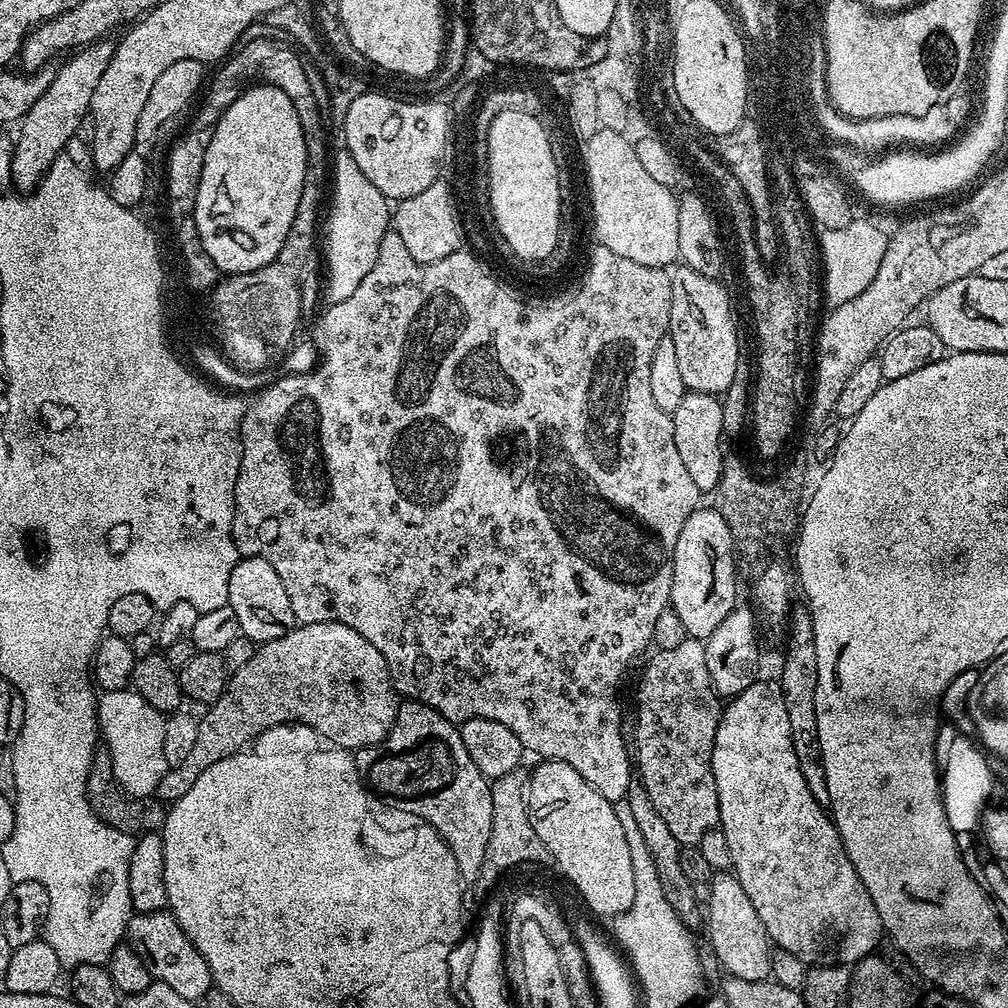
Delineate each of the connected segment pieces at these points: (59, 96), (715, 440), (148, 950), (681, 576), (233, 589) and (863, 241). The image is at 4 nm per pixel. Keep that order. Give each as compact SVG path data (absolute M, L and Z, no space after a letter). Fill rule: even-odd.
M93 40L73 51L67 57L69 60L56 68L56 76L49 89L30 106L19 121L20 137L15 137L12 154L12 184L20 187L17 189L35 189L48 173L48 168L67 149L64 147L73 143L79 122L90 112L94 90L98 90L98 81L102 79L102 74L106 74L106 66L110 66L112 57L116 55L116 44L109 40Z
M685 391L683 398L678 402L678 408L670 415L674 426L674 446L678 446L678 454L686 465L694 486L698 486L702 494L715 493L722 453L720 440L722 441L724 436L723 403L711 392Z
M171 911L135 913L128 919L125 935L129 936L128 946L139 956L157 983L170 986L182 998L198 1002L213 987L209 964L201 952L188 940Z
M697 506L685 516L676 542L670 553L670 607L682 618L685 633L692 638L706 638L730 614L736 591L732 589L732 572L729 572L729 527L715 507Z
M246 556L237 559L236 565L230 570L228 605L234 610L234 618L238 618L241 633L257 642L278 638L294 624L290 610L290 598L286 598L286 586L282 586L282 578L278 578L274 566L270 566L270 562L266 562L266 558L261 556Z
M859 218L853 219L850 224L845 226L845 228L842 229L830 229L828 231L825 231L823 235L819 237L818 240L818 252L819 255L822 257L822 264L824 260L824 268L822 267L822 288L823 291L832 297L832 300L839 301L844 300L847 296L852 296L853 293L859 293L862 292L866 288L869 282L874 278L874 274L878 274L878 266L880 265L880 262L884 255L886 254L886 246L888 245L888 236L886 235L886 232L883 232L882 229L879 228L876 224L871 224L868 220L859 220Z

